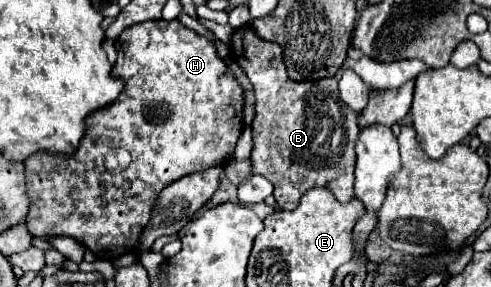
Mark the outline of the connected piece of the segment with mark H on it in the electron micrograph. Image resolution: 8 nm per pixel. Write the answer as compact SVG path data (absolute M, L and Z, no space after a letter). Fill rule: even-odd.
M154 19L124 29L116 39L116 49L118 59L112 67L112 75L124 81L124 89L116 101L86 119L86 133L76 151L70 155L38 151L24 161L30 197L28 231L40 239L70 235L86 245L96 259L106 261L136 251L138 239L150 221L154 201L168 183L206 167L222 165L222 161L226 163L226 157L234 153L234 145L242 133L242 87L216 55L216 47L210 39L184 27L178 19ZM112 149L126 149L132 157L122 173L112 173L104 167L104 157Z

